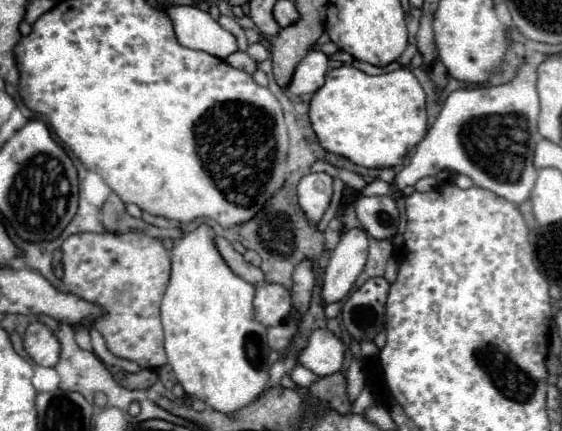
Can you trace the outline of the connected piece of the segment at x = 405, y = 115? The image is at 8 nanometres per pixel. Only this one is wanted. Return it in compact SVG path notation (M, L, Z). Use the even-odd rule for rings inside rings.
M342 65L326 75L326 83L310 101L310 121L320 145L362 167L394 167L428 131L426 95L410 69L366 75Z

